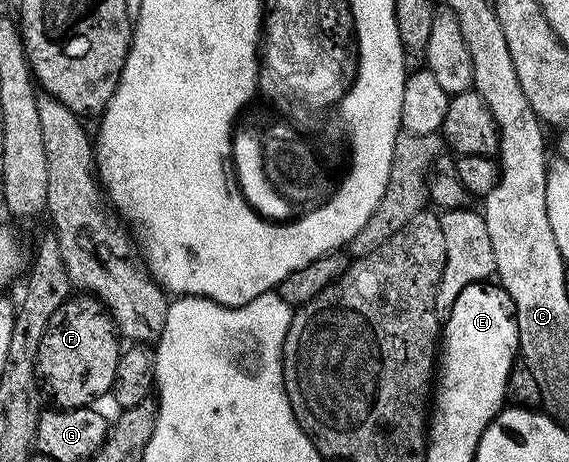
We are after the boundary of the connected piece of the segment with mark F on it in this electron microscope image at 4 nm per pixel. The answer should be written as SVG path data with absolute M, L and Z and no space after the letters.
M91 295L69 296L62 307L50 315L46 335L42 335L42 343L38 343L37 386L47 404L57 410L95 406L99 397L107 398L111 394L121 352L121 338L104 304Z

